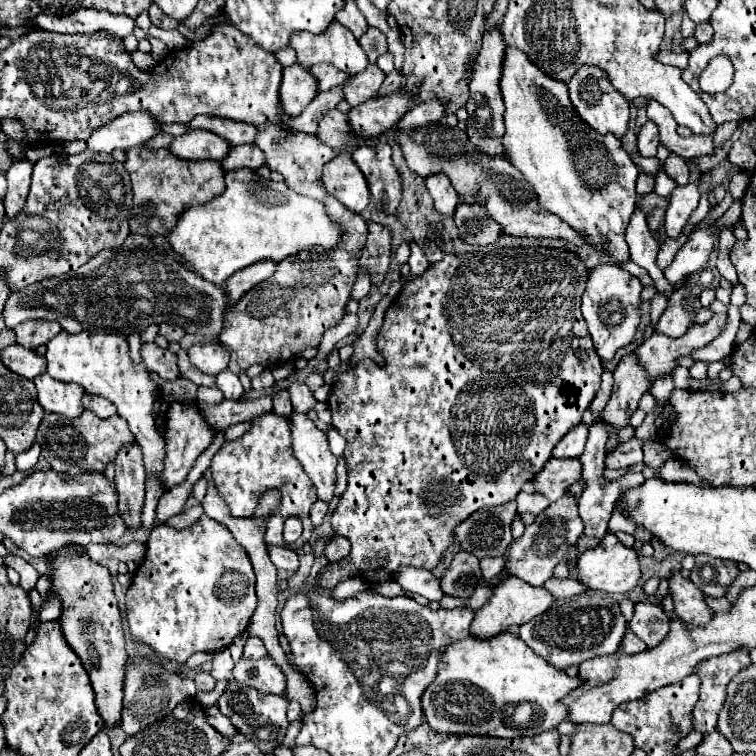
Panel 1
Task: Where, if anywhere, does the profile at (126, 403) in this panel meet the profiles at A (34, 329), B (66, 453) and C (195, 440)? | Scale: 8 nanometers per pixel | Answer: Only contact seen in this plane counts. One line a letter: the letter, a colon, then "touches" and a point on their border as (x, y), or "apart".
A: touches (54, 336)
B: touches (128, 425)
C: touches (164, 457)

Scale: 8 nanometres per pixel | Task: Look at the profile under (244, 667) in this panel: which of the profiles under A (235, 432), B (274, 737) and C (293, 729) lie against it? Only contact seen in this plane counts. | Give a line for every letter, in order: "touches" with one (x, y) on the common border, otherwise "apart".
A: apart
B: touches (252, 686)
C: apart

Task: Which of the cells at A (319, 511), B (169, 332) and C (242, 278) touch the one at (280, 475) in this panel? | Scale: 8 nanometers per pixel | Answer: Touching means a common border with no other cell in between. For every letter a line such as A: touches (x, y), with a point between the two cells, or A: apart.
A: touches (309, 513)
B: apart
C: apart

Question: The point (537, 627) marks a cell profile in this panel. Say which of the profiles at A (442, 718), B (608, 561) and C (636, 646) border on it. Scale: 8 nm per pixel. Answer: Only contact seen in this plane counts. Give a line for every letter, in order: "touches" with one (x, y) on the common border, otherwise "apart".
A: touches (538, 654)
B: touches (601, 592)
C: touches (622, 640)

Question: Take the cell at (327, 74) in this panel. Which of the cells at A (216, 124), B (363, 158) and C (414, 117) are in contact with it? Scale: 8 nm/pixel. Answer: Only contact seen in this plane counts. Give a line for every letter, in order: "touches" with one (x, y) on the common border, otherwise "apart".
A: apart
B: apart
C: apart

